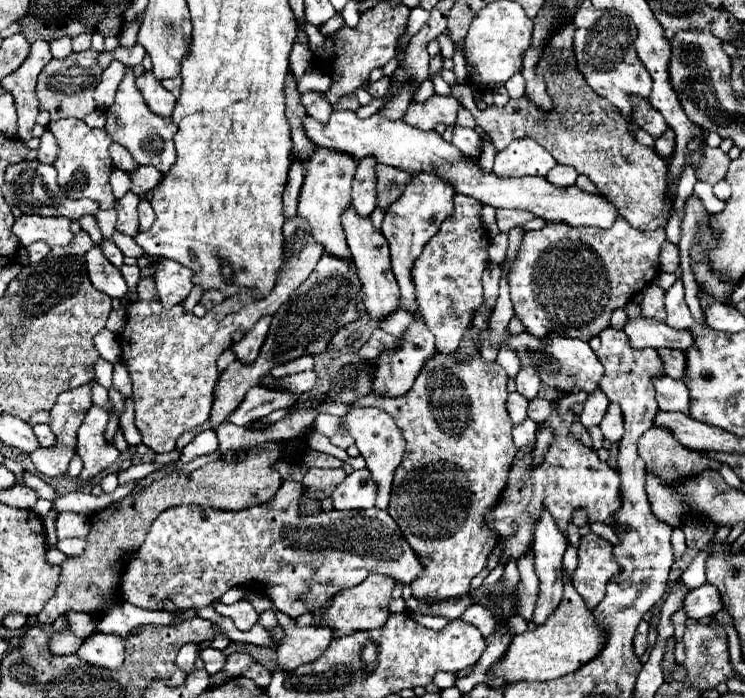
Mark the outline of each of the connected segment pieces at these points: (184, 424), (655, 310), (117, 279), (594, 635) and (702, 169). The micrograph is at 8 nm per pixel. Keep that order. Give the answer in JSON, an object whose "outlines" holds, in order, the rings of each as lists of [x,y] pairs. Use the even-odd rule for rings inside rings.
{"outlines":[[[[295,216],[285,220],[283,236],[283,266],[277,274],[275,288],[263,298],[257,298],[253,290],[243,290],[241,296],[227,298],[203,318],[185,310],[183,304],[175,304],[169,310],[163,308],[155,280],[141,278],[137,286],[139,298],[127,304],[127,324],[123,334],[119,334],[119,344],[123,348],[121,362],[133,380],[135,426],[143,436],[143,444],[153,452],[171,452],[175,440],[185,430],[201,426],[209,418],[211,394],[219,380],[217,358],[233,344],[233,332],[249,332],[263,314],[275,314],[323,256],[323,248],[313,240],[303,218]]],[[[657,284],[647,286],[643,292],[643,302],[641,302],[641,314],[645,318],[655,318],[655,320],[665,320],[665,290],[659,288]]],[[[93,246],[85,254],[85,262],[87,262],[89,280],[99,292],[111,298],[123,298],[127,294],[127,284],[123,274],[119,272],[119,268],[111,266],[107,258],[103,258],[103,250],[99,250],[99,246]]],[[[563,572],[563,586],[563,600],[551,614],[551,618],[543,626],[537,626],[533,632],[513,636],[511,646],[507,648],[503,658],[491,668],[493,678],[503,678],[505,682],[553,680],[563,674],[575,672],[599,654],[605,642],[603,632],[595,626],[593,612],[585,608],[585,602],[573,588],[573,580],[567,572]]],[[[705,148],[705,158],[703,162],[697,166],[697,180],[703,180],[711,186],[715,186],[719,180],[723,180],[727,166],[729,166],[729,156],[719,150],[719,148]]]]}

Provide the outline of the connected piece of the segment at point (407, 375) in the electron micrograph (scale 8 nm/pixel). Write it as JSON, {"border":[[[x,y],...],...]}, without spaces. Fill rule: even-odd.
{"border":[[[417,318],[417,322],[411,326],[411,330],[407,330],[407,334],[403,334],[399,338],[401,342],[401,350],[393,350],[393,352],[385,352],[379,356],[377,364],[377,374],[375,374],[375,384],[373,384],[373,392],[377,396],[389,396],[389,398],[397,398],[409,392],[409,388],[413,386],[413,380],[417,378],[419,370],[423,368],[423,364],[427,362],[427,358],[431,358],[435,354],[435,338],[433,334],[427,330],[427,326]]]}

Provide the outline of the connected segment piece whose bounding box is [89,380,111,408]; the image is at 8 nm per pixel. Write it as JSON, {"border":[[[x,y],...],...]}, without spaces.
{"border":[[[95,380],[89,386],[91,386],[91,392],[93,392],[93,402],[99,404],[99,406],[109,406],[111,408],[111,402],[107,398],[107,390],[101,384],[97,384]]]}

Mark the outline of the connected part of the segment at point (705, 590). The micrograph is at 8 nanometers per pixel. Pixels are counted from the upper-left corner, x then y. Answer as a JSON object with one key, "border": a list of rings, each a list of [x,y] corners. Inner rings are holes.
{"border":[[[705,582],[703,586],[691,590],[685,598],[685,610],[689,618],[709,618],[723,606],[719,598],[719,590]]]}

